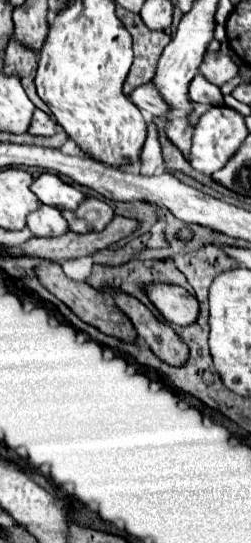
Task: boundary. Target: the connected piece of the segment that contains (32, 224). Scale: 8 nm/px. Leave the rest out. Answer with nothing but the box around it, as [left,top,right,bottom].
[27,205,67,237]

